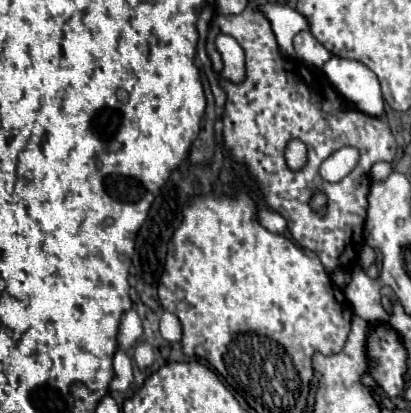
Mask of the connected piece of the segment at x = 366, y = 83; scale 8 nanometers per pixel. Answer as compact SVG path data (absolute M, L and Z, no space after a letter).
M332 56L324 64L322 72L336 88L336 92L340 92L350 102L352 108L374 116L384 112L384 98L378 76L362 62Z

